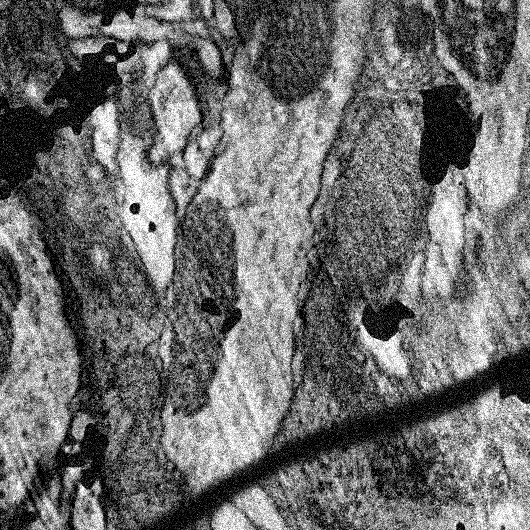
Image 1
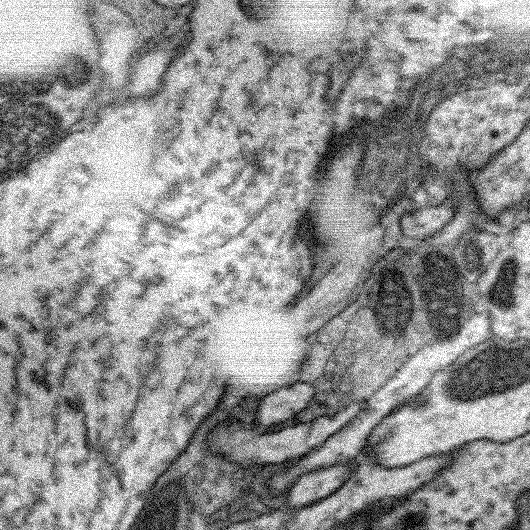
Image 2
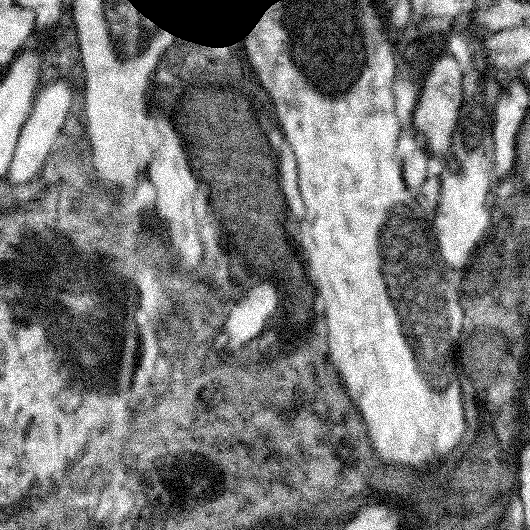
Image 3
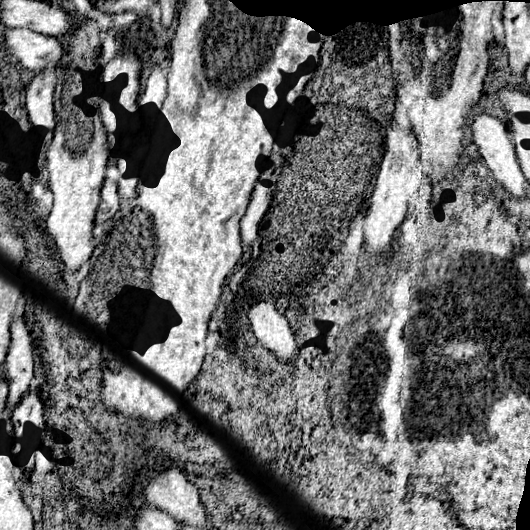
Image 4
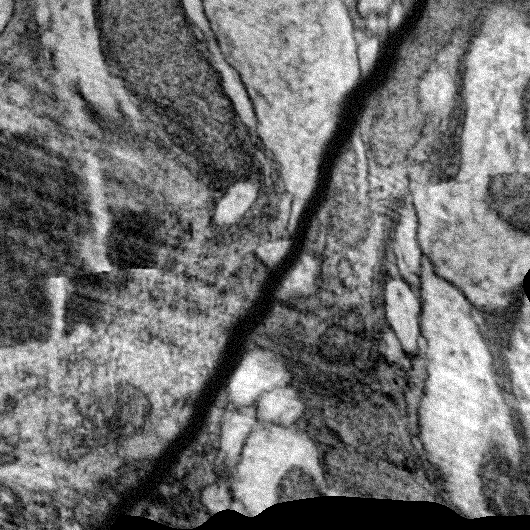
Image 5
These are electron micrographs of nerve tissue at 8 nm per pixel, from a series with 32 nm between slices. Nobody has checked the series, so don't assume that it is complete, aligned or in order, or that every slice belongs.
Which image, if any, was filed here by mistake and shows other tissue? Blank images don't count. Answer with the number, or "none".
2

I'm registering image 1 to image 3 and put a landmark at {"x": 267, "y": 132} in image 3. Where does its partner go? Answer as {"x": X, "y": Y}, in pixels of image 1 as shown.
{"x": 353, "y": 141}

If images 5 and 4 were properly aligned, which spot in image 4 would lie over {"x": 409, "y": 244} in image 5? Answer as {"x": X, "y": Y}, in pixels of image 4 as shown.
{"x": 21, "y": 347}

